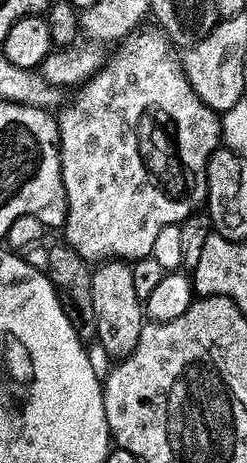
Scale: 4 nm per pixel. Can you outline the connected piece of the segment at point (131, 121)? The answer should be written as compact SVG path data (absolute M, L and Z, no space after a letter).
M146 26L141 30L127 36L121 44L117 45L115 56L111 55L105 68L95 74L87 84L77 89L78 101L71 108L63 107L62 116L57 117L58 122L58 149L62 152L62 177L64 178L64 190L68 202L68 214L64 225L65 243L86 260L91 266L98 266L105 261L137 262L154 254L156 238L160 238L160 230L168 226L182 225L186 219L203 211L207 203L209 162L214 152L223 143L222 121L219 113L212 111L194 93L192 86L186 77L183 61L175 46L170 43L165 32L154 26Z

